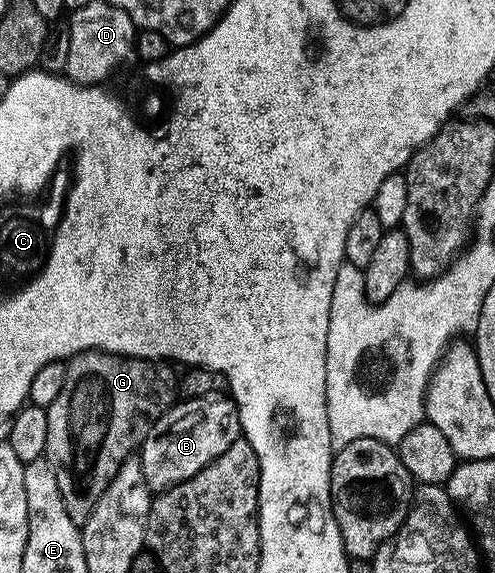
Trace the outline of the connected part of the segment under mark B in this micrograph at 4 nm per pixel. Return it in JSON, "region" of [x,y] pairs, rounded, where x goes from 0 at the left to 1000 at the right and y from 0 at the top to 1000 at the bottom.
{"region":[[[459,689],[388,693],[364,698],[333,716],[325,731],[309,738],[285,778],[285,803],[293,843],[307,857],[327,857],[398,829],[446,787],[463,787],[473,770],[485,768],[483,712]]]}

